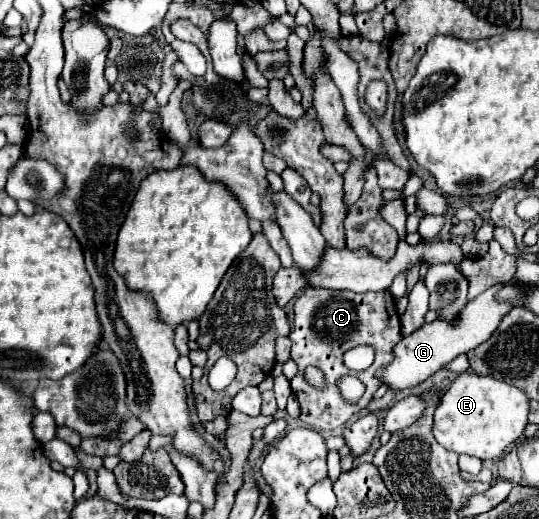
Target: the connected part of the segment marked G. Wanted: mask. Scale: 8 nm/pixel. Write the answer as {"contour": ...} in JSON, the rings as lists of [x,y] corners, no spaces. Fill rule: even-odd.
{"contour":[[[492,286],[486,292],[482,292],[480,296],[476,296],[472,302],[468,302],[456,322],[448,324],[438,318],[430,324],[424,324],[410,336],[402,338],[402,342],[394,348],[394,362],[378,372],[382,382],[386,382],[390,388],[396,388],[396,390],[414,388],[416,384],[424,382],[434,372],[438,372],[446,362],[450,362],[458,354],[466,354],[470,348],[476,348],[478,344],[486,342],[492,336],[492,332],[496,330],[496,326],[500,324],[502,316],[512,308],[510,304],[496,300],[498,290],[500,290],[500,286]]]}

